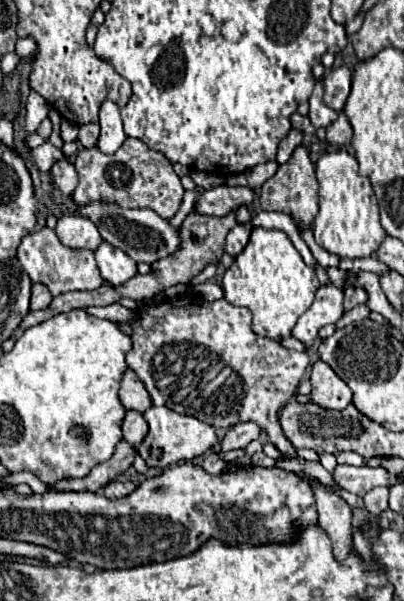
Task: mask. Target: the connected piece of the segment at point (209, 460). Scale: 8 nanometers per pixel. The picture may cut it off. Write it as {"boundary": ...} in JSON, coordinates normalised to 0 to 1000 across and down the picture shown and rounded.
{"boundary":[[[515,752],[515,755],[510,755],[510,765],[500,765],[495,775],[500,775],[510,785],[520,785],[520,789],[545,789],[545,785],[554,785],[554,782],[564,779],[564,769],[550,765],[535,752]]]}

